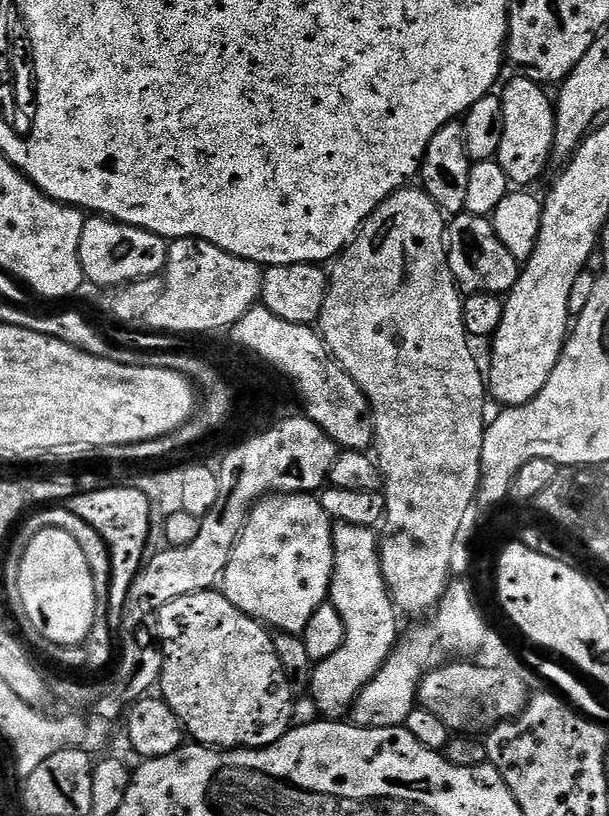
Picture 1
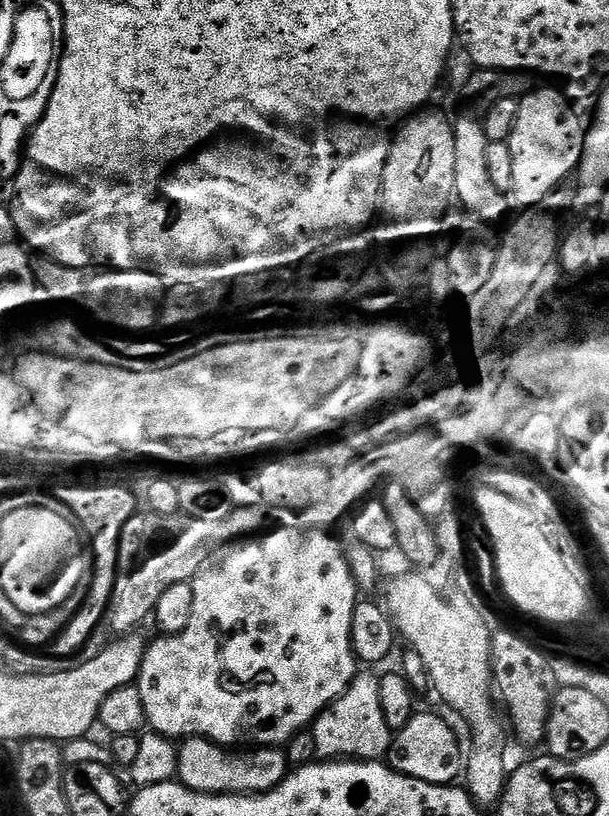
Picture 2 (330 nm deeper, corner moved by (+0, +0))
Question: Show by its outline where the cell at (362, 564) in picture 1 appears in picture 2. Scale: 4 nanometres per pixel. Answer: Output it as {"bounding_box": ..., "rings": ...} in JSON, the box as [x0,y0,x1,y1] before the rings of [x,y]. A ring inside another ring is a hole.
{"bounding_box":[310,674,394,761],"rings":[[[357,674],[346,694],[339,696],[323,714],[316,719],[310,729],[312,744],[321,761],[337,760],[375,760],[383,761],[392,748],[394,729],[382,714],[380,697],[380,676]]]}

